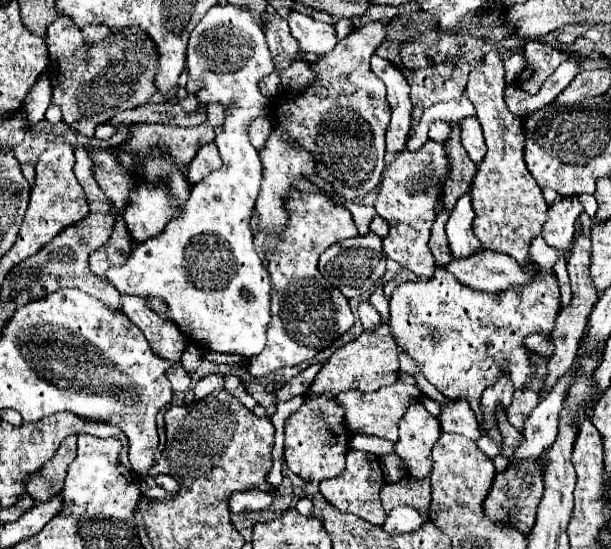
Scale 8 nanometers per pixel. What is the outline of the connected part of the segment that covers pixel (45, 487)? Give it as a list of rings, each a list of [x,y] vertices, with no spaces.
[[[70,435],[62,441],[56,455],[38,473],[30,477],[30,481],[26,483],[26,493],[36,503],[44,503],[50,497],[58,495],[62,491],[66,471],[74,457],[76,457],[76,435]]]

